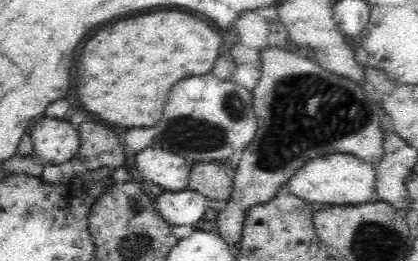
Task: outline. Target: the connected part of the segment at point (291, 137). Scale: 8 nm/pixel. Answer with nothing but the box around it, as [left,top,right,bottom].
[216,48,384,245]

